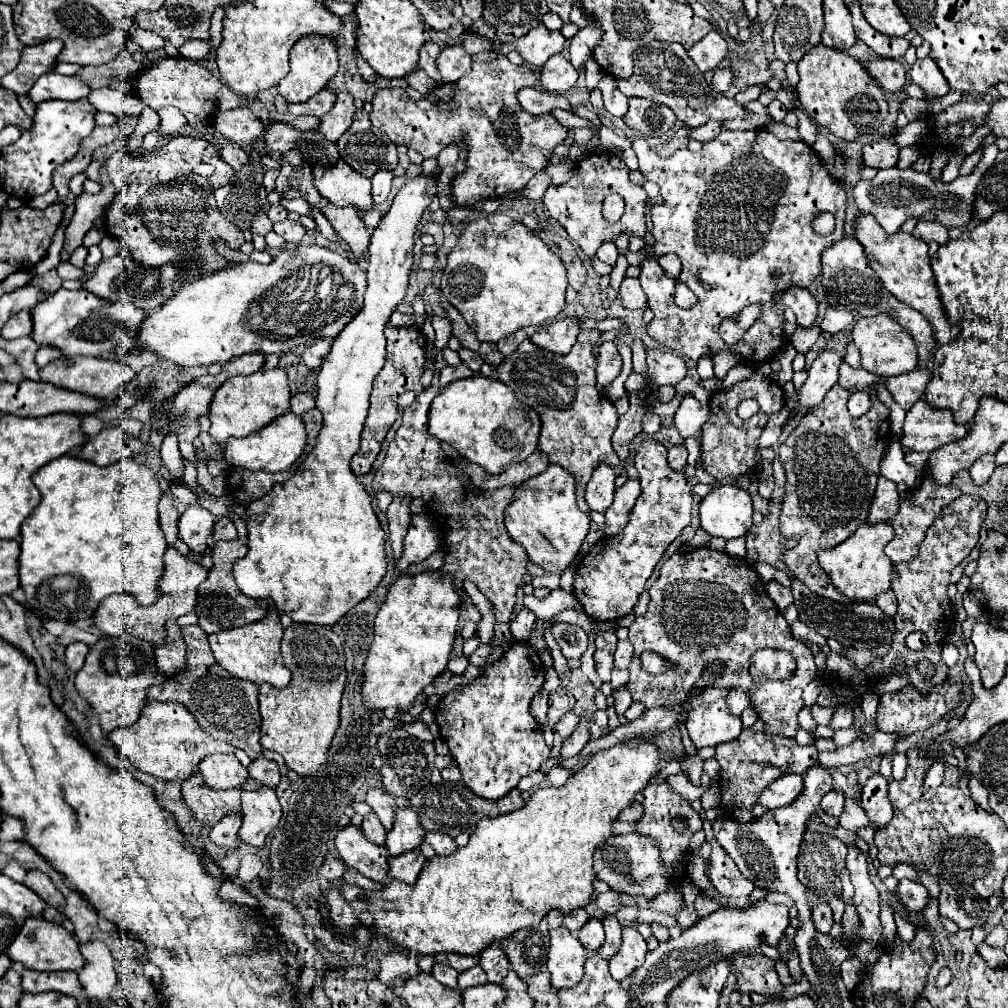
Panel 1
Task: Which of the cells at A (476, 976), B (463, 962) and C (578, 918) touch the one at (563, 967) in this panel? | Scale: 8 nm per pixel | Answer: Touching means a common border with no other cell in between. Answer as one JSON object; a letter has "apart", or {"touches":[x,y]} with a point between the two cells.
{"A":"apart","B":"apart","C":{"touches":[569,930]}}

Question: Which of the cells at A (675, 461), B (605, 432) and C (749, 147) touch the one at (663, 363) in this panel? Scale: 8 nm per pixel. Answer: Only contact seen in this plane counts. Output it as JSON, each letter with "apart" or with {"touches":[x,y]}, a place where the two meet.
{"A":"apart","B":"apart","C":{"touches":[672,351]}}

